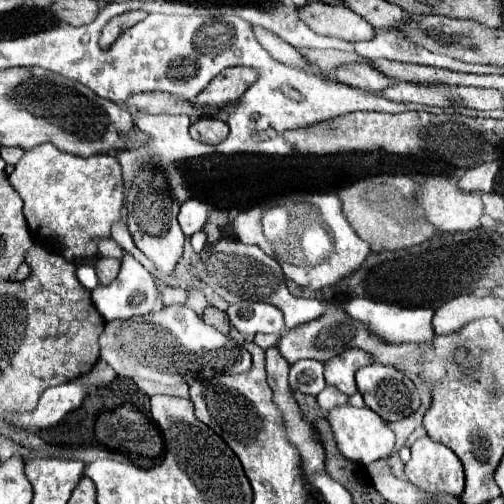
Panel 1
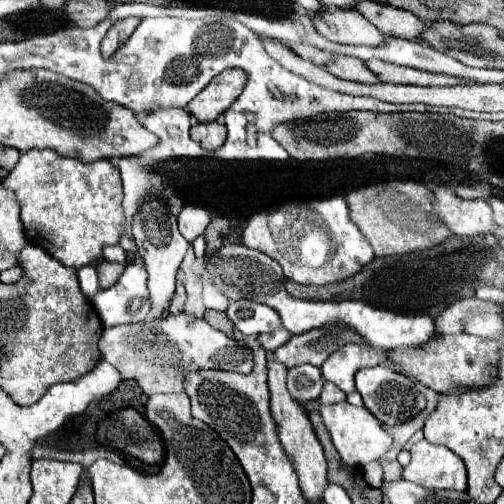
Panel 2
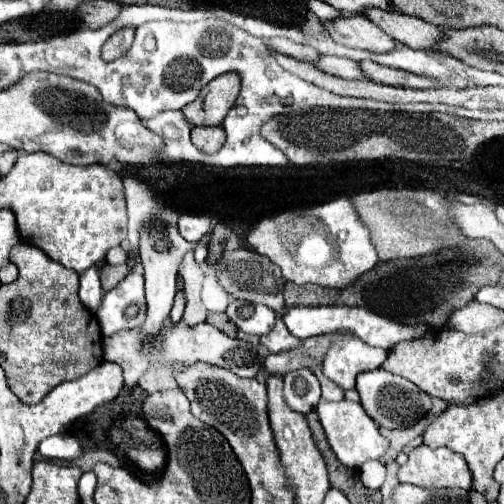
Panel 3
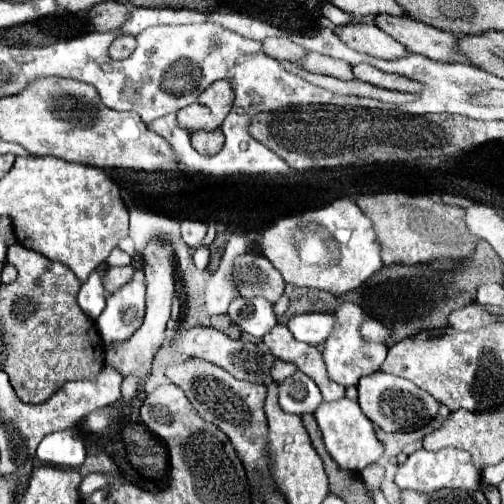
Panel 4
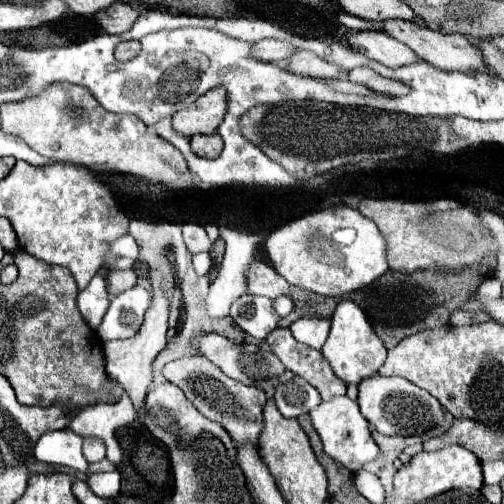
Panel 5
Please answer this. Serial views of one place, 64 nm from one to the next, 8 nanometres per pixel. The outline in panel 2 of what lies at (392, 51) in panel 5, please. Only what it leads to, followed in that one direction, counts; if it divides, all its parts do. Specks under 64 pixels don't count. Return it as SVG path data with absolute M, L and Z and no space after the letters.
M328 10L316 12L312 16L314 28L332 42L340 44L362 44L362 46L378 46L382 44L384 36L374 24L370 24L360 12L356 10Z

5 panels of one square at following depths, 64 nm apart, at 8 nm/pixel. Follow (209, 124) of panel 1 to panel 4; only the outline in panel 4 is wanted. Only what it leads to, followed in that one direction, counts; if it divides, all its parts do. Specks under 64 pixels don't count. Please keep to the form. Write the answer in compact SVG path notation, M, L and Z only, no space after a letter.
M198 130L192 132L192 146L200 152L200 154L218 154L220 148L224 146L224 134L218 130Z

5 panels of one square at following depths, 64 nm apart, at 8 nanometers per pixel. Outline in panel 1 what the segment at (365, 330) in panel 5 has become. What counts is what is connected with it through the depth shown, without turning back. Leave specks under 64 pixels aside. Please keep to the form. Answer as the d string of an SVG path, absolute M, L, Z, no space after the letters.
M350 348L348 352L342 352L326 362L326 370L324 370L326 384L338 388L346 396L352 396L358 392L354 374L358 368L362 368L366 364L372 364L372 356L368 356L368 352L364 352L364 350Z

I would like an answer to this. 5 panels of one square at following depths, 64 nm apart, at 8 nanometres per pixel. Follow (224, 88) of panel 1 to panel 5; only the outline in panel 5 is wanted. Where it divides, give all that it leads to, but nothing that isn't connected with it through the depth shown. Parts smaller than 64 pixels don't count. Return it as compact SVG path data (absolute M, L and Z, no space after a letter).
M212 88L212 92L206 92L194 104L174 114L174 130L186 138L194 134L214 134L220 126L220 120L224 120L224 108L228 108L224 100L224 88Z

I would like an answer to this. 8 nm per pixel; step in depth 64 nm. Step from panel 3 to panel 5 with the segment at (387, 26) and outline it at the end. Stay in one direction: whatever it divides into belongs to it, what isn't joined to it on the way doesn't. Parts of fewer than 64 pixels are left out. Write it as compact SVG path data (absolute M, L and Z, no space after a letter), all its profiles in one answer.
M386 20L386 22L382 22L382 30L386 30L386 34L394 36L396 40L400 40L408 48L412 48L418 58L434 64L436 68L442 68L448 72L452 72L452 70L462 70L462 72L486 70L480 50L462 34L442 34L442 32L430 30L428 26L422 26L420 22L408 22L408 20Z

